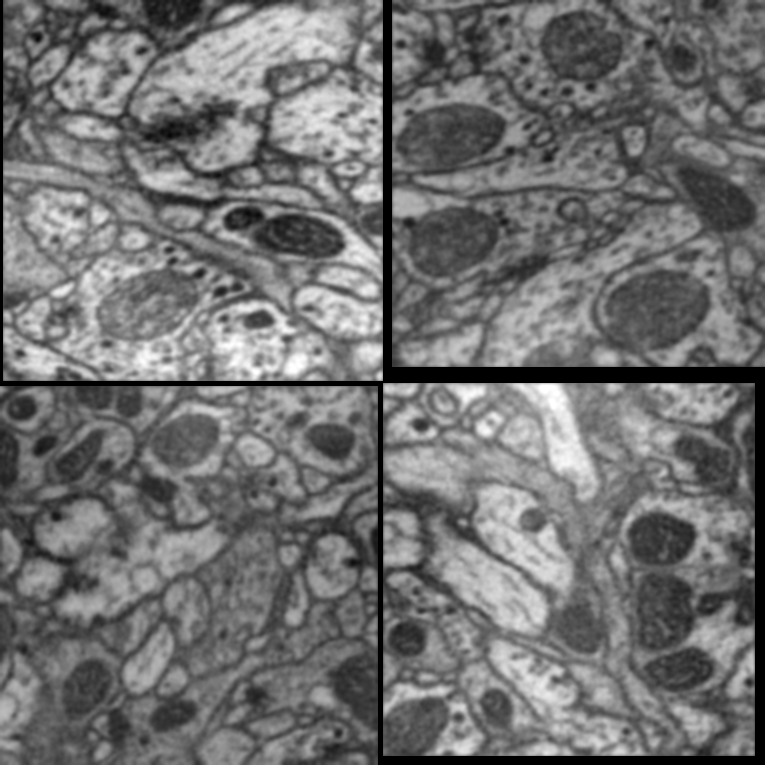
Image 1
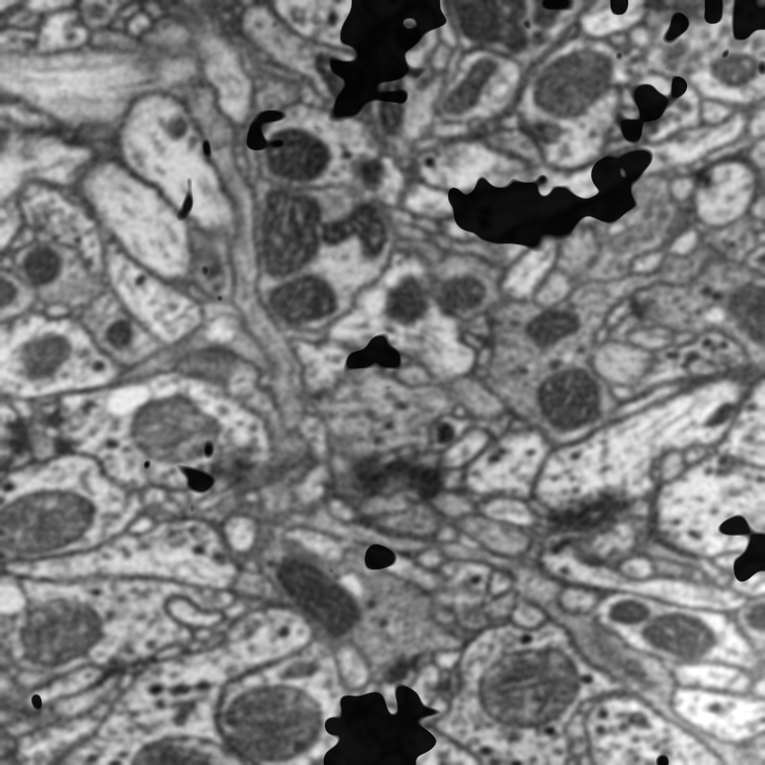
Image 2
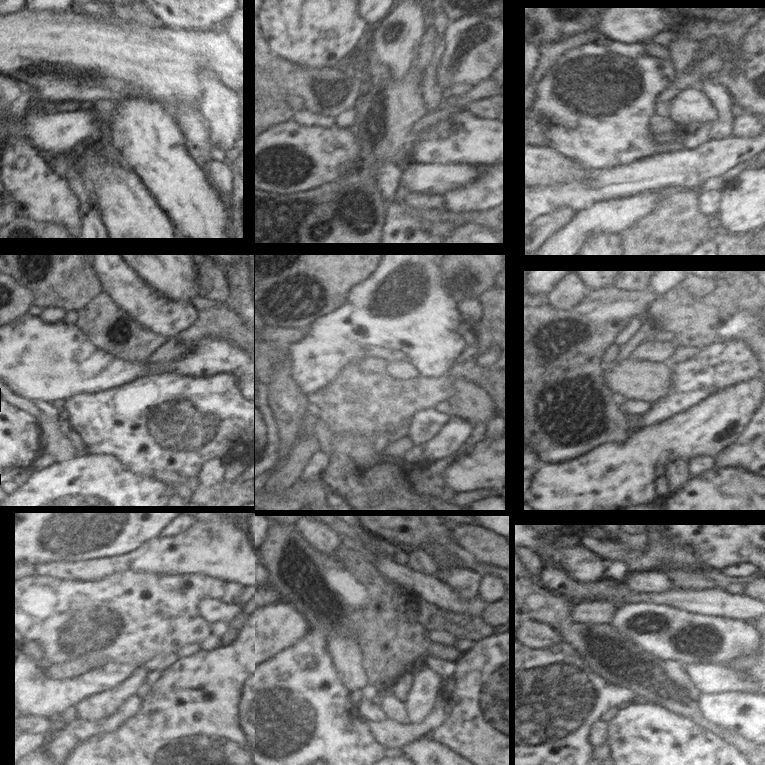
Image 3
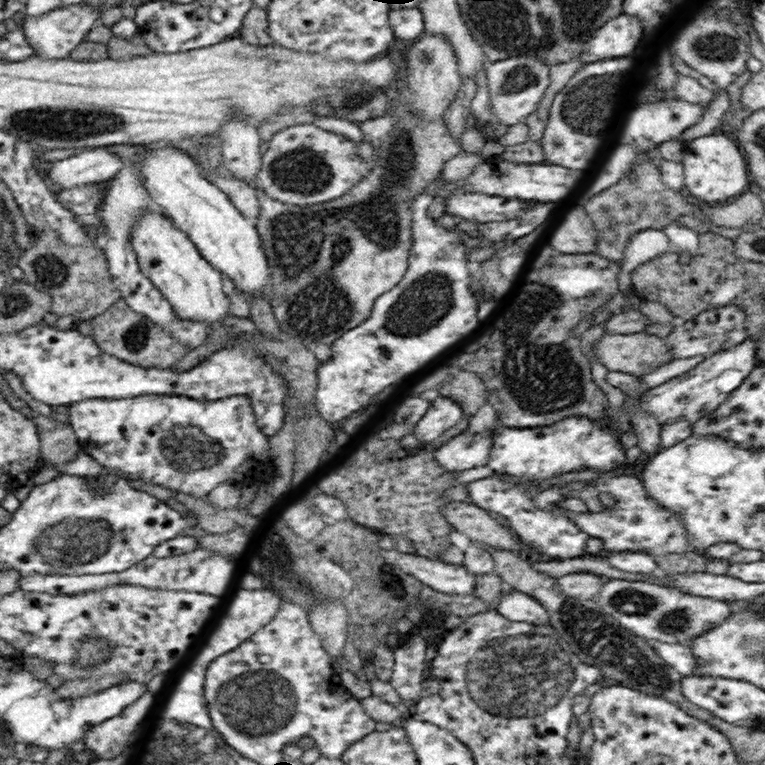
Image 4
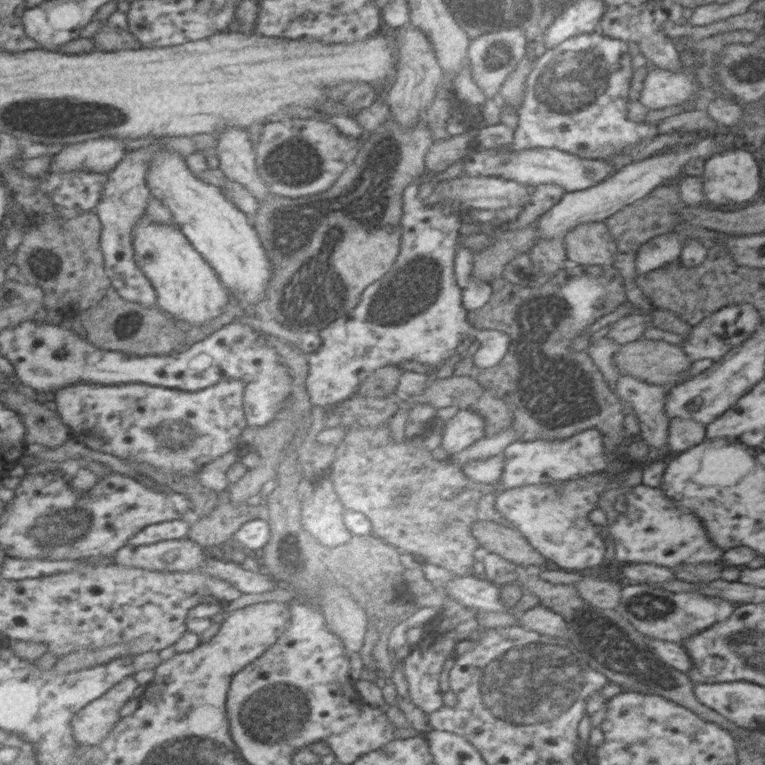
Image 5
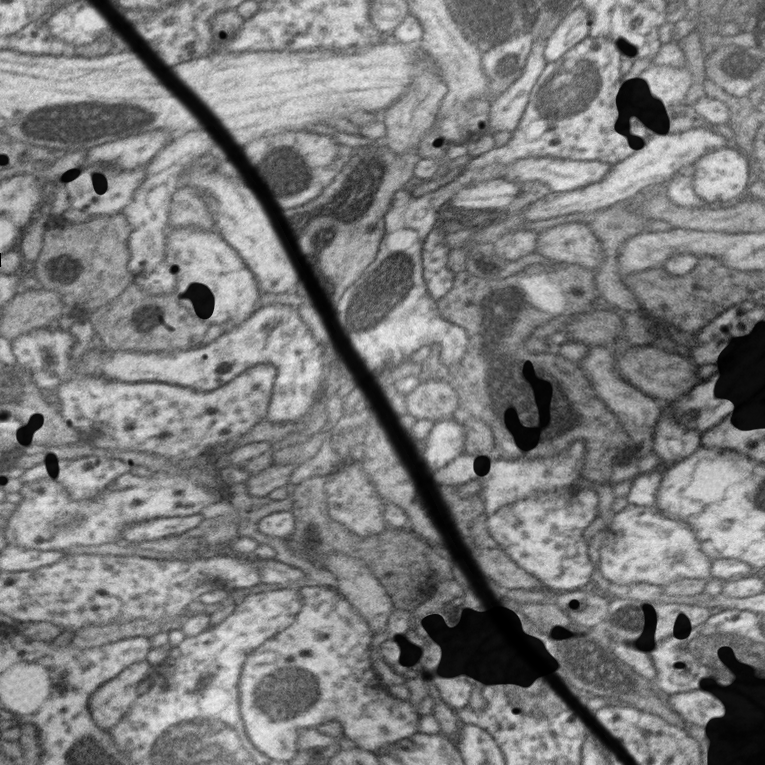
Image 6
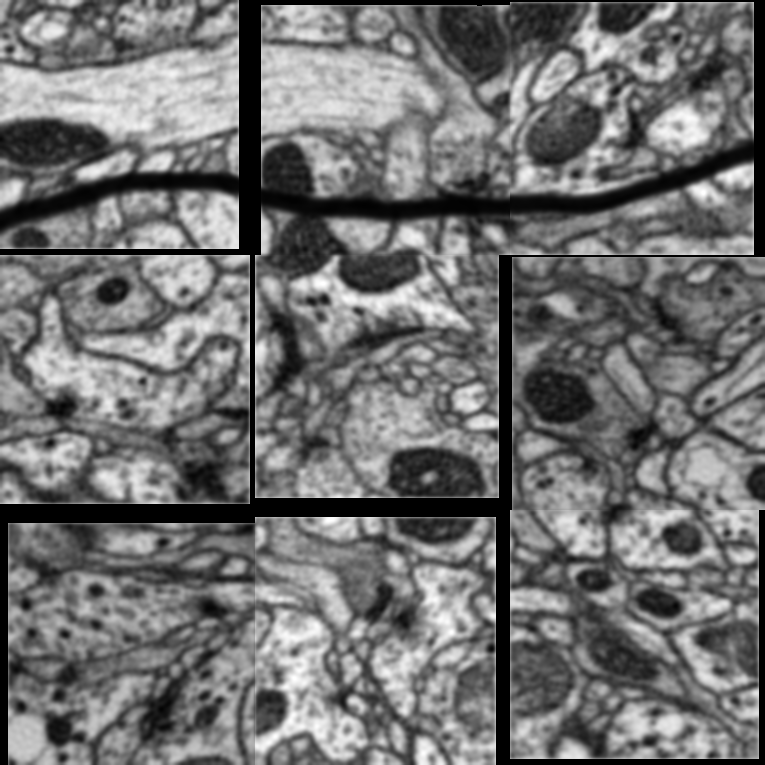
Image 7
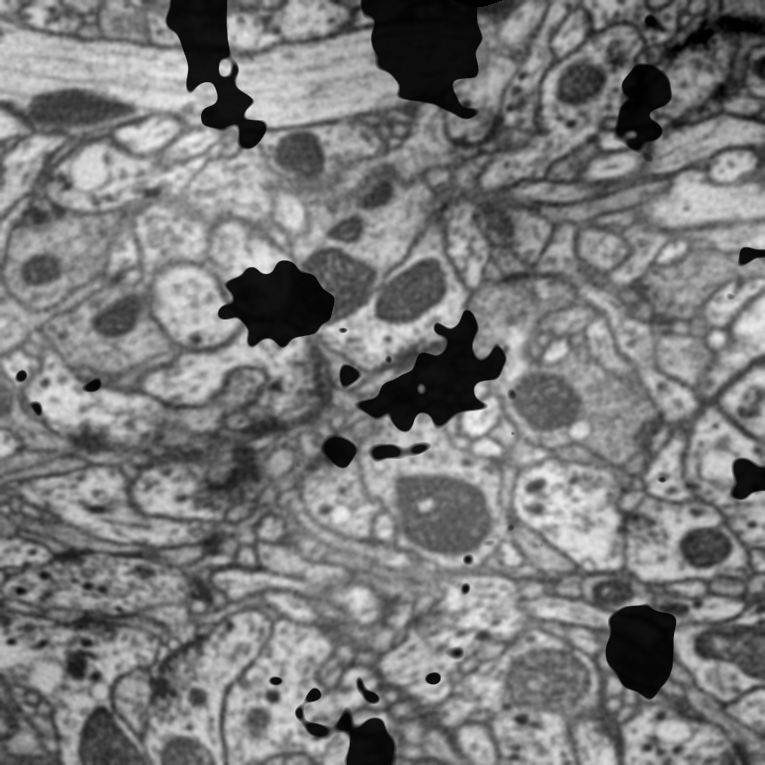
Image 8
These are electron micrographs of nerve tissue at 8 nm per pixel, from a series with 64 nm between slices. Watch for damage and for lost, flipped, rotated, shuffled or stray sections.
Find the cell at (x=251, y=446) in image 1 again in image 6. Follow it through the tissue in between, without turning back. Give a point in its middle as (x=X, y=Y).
(x=663, y=88)

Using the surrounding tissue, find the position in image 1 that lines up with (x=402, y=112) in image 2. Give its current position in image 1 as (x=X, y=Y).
(x=20, y=477)

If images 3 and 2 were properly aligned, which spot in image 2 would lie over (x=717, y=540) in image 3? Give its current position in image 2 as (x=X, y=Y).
(x=713, y=528)

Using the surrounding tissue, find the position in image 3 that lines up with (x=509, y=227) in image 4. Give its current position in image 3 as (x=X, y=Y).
(x=482, y=195)

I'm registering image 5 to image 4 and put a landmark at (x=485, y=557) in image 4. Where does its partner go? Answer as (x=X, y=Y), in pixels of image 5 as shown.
(x=502, y=571)

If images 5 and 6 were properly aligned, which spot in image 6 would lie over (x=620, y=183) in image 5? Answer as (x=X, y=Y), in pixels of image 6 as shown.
(x=604, y=183)

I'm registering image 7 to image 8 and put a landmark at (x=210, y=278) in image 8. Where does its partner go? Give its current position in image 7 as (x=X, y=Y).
(x=184, y=240)

